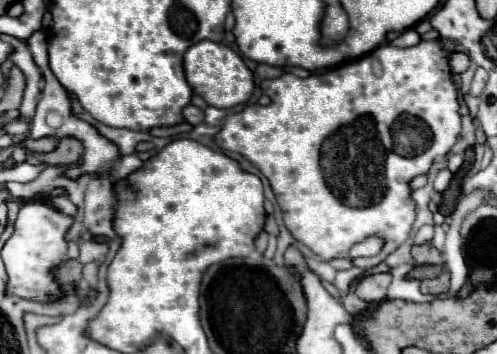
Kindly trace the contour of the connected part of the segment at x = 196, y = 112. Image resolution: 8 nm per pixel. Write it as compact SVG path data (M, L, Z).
M189 104L189 106L185 106L185 108L183 108L183 118L185 118L185 122L189 122L191 126L197 126L197 124L201 124L201 122L203 122L205 114L203 114L203 110L201 110L201 108L197 108L197 106Z

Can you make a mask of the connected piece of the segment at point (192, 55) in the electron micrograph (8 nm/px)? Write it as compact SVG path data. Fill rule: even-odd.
M201 40L183 54L183 72L193 92L215 108L229 108L229 106L243 104L251 96L255 86L253 74L245 66L243 58L233 48L211 40Z

